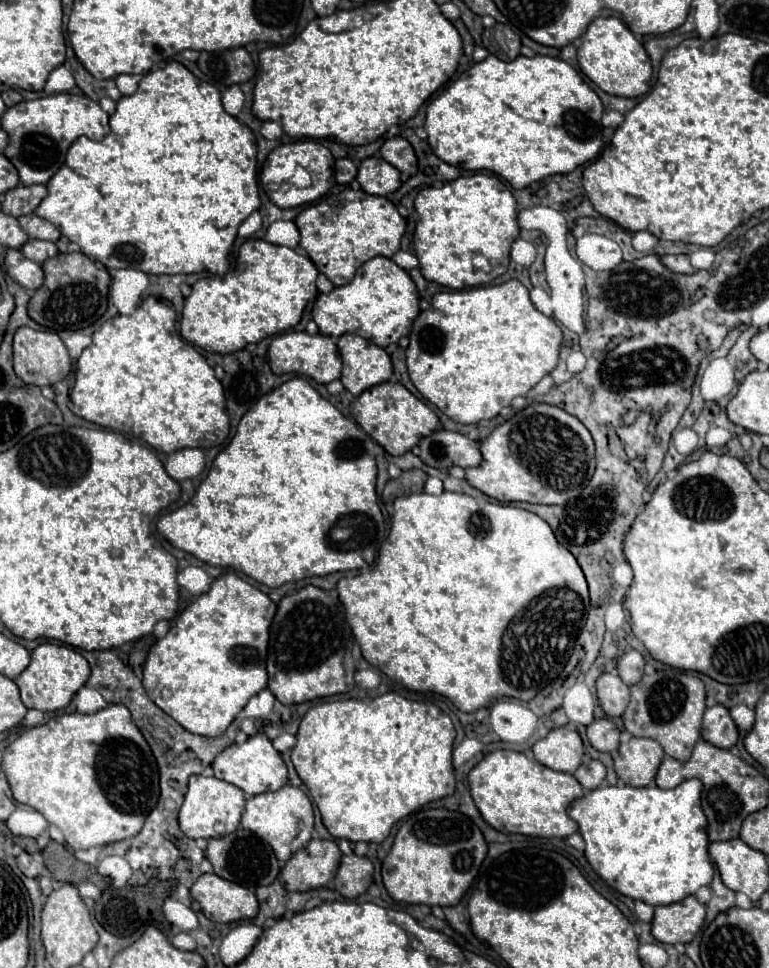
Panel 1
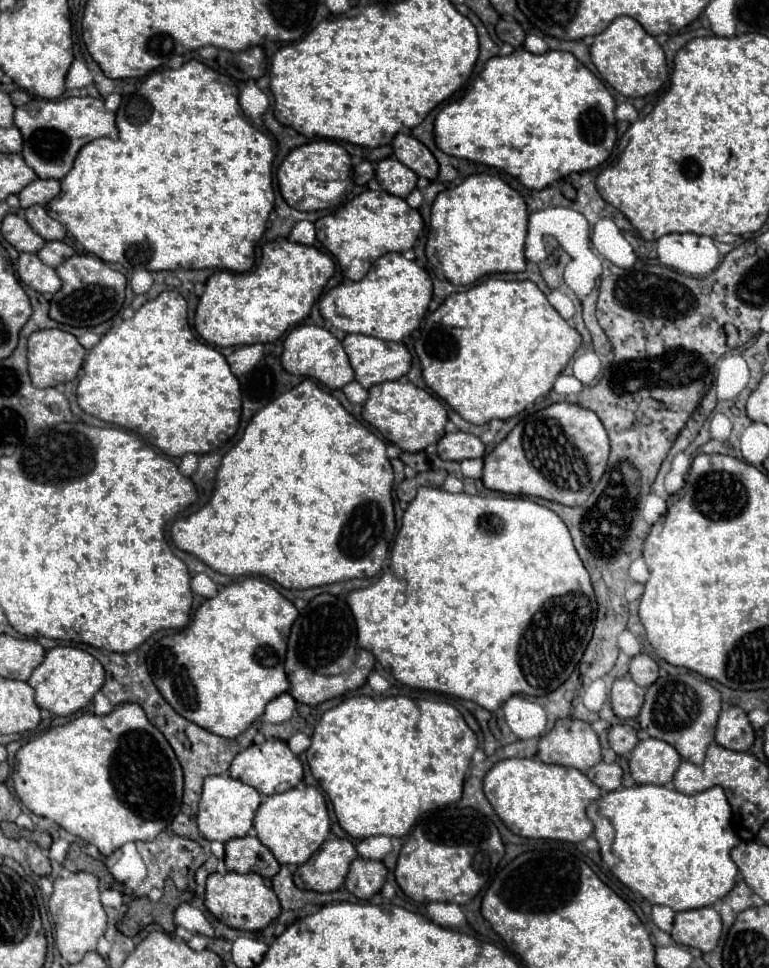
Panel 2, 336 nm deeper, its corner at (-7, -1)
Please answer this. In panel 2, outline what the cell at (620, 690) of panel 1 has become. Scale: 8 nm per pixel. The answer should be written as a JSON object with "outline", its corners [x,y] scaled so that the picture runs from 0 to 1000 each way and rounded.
{"outline":[[[809,699],[796,706],[793,722],[796,722],[796,732],[804,743],[827,741],[837,726],[837,712],[830,710],[819,699]]]}

